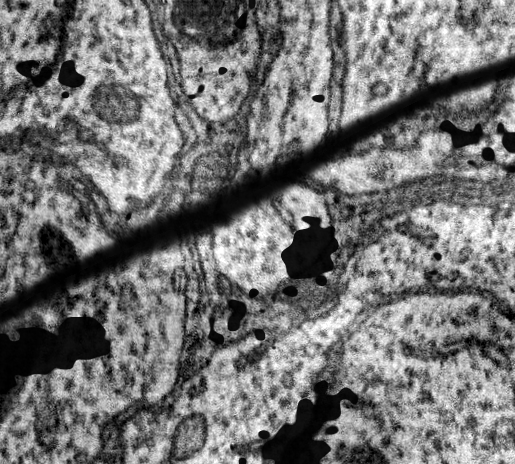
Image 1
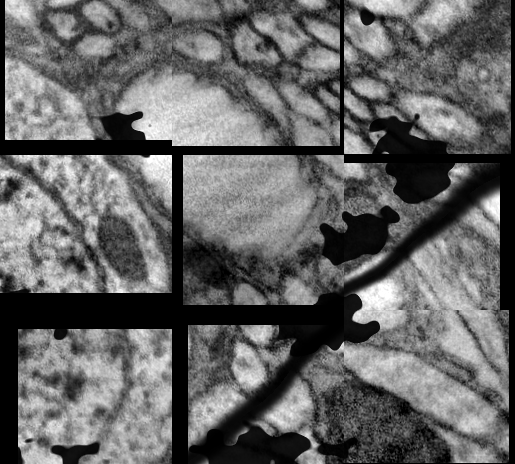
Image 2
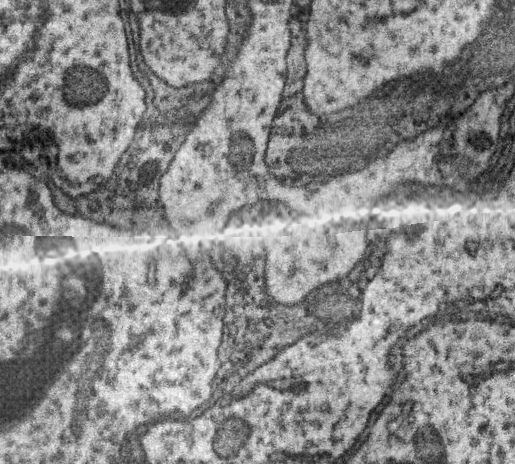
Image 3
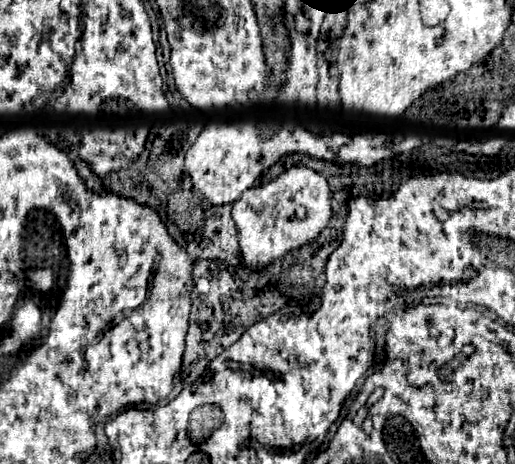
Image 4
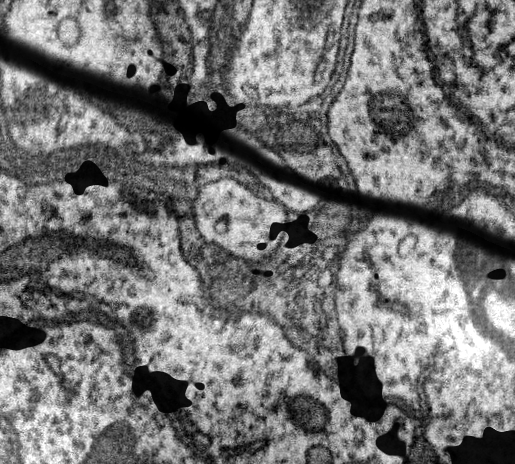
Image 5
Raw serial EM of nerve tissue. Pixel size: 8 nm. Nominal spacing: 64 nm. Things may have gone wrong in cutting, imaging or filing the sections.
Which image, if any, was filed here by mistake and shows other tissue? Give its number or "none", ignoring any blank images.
2

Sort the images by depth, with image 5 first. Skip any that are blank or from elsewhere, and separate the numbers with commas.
5, 4, 3, 1

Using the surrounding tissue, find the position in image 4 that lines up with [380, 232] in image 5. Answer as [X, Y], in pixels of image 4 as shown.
[143, 238]

